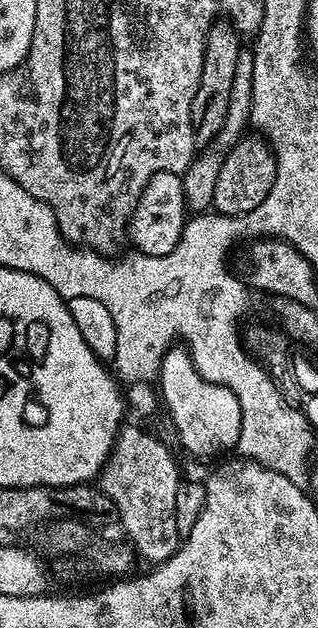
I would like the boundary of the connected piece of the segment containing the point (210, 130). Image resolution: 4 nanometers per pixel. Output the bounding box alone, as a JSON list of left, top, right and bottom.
[191,22,243,148]

